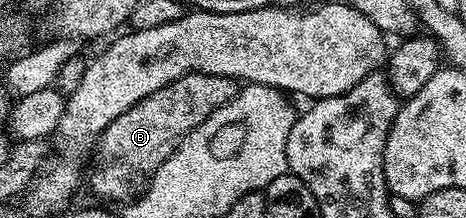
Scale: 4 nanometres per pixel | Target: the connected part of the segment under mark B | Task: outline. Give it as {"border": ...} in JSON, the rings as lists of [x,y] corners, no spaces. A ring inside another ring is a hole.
{"border":[[[191,72],[162,86],[162,90],[154,90],[154,94],[130,106],[126,114],[118,114],[118,118],[106,126],[86,176],[87,187],[89,184],[93,194],[104,200],[135,200],[144,193],[145,185],[158,170],[158,166],[162,166],[162,162],[174,154],[176,147],[194,129],[202,126],[210,114],[214,114],[214,110],[226,106],[226,102],[234,99],[237,91],[237,81],[201,72]]]}

